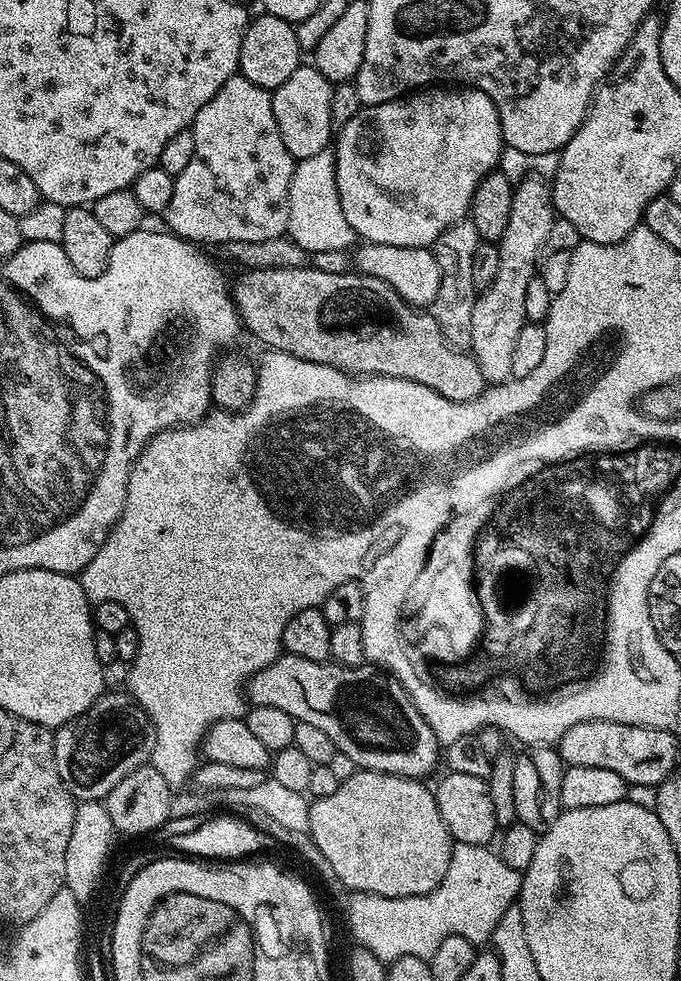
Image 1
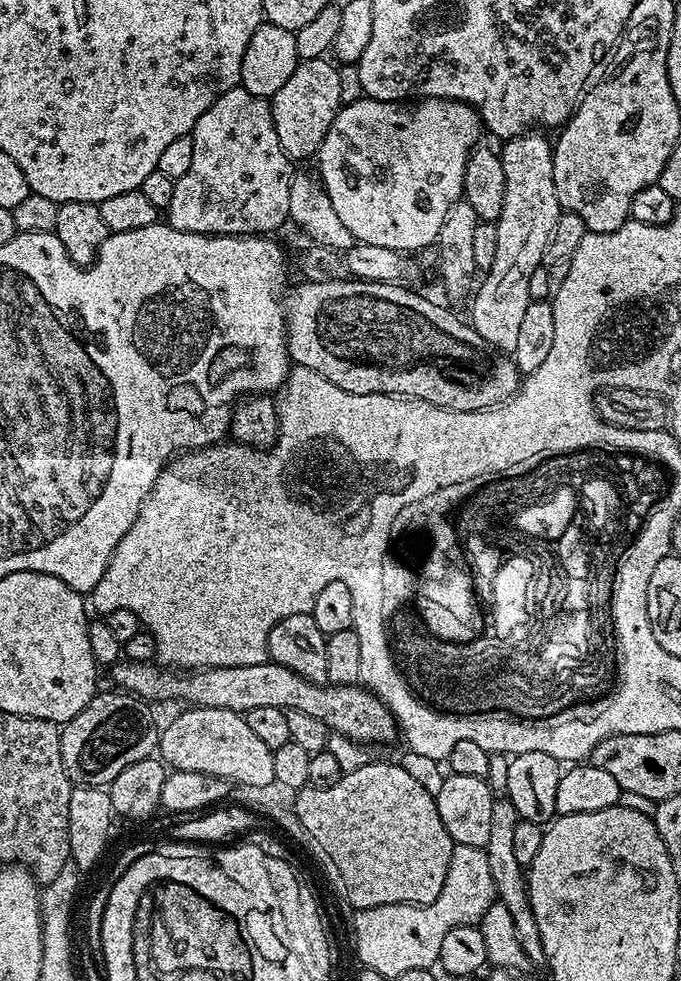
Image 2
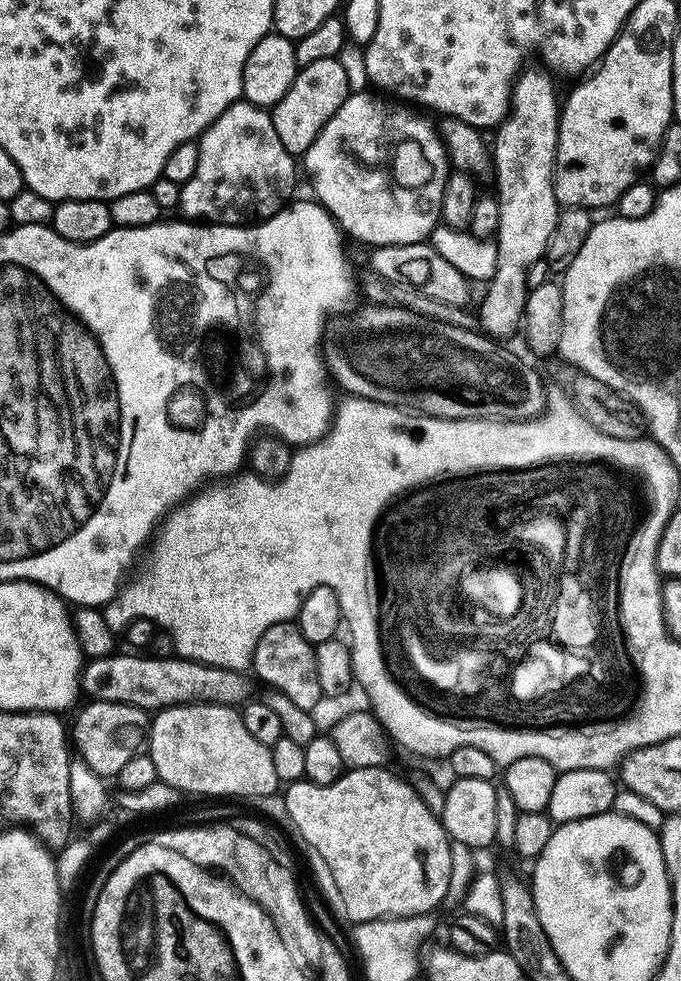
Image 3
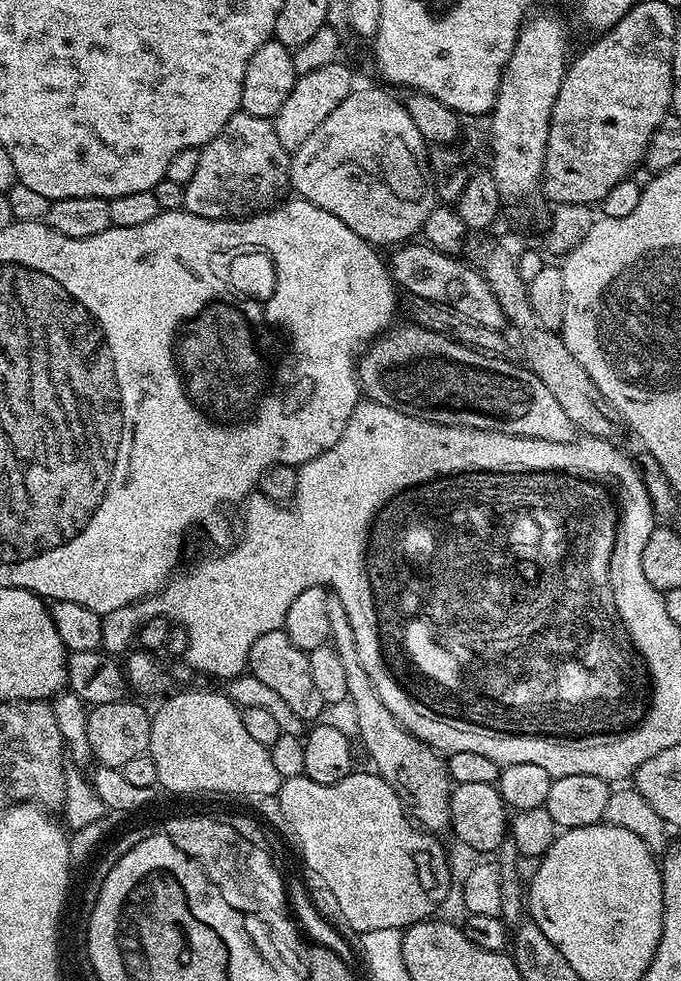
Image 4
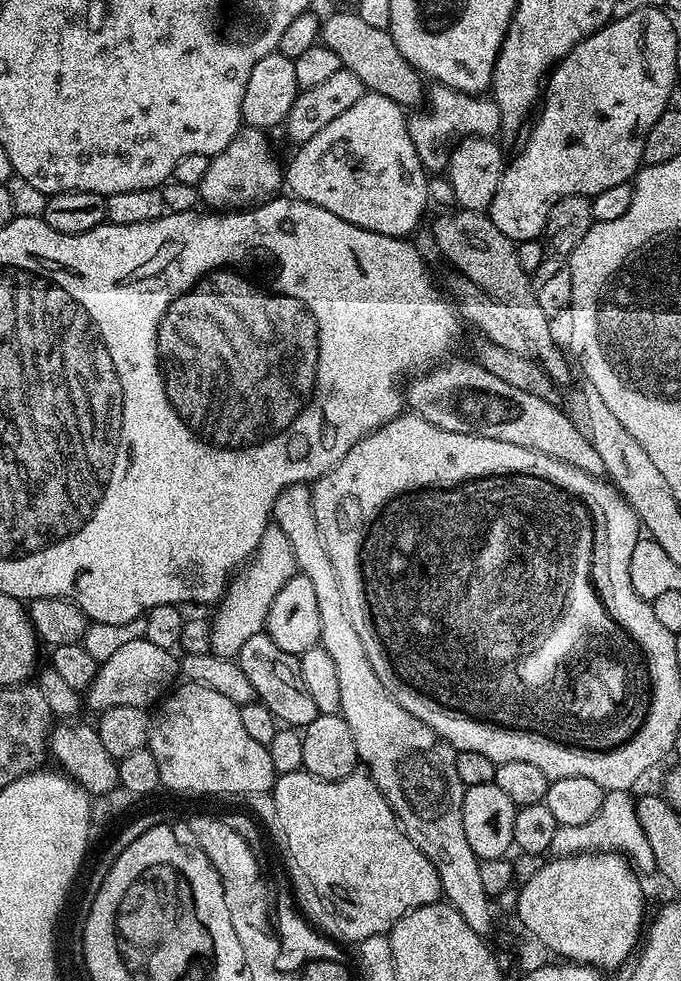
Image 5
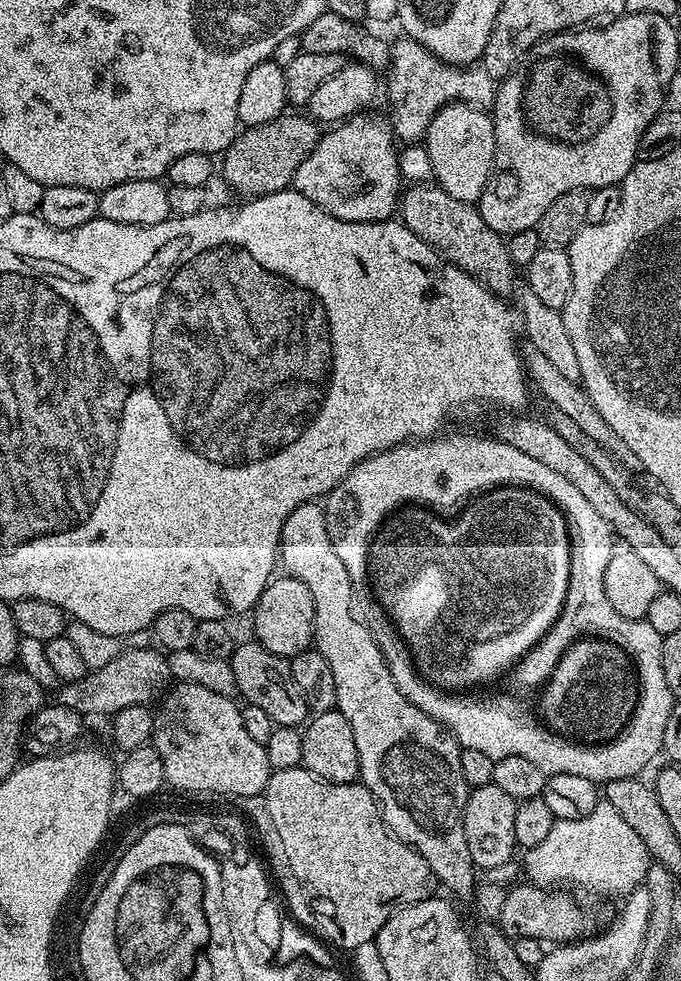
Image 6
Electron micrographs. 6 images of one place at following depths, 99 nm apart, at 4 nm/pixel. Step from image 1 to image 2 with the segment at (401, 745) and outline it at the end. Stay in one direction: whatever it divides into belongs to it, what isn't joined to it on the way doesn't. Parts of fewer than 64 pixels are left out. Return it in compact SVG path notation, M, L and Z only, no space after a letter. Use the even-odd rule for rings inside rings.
M133 660L120 662L111 669L117 689L123 690L141 701L181 700L184 706L197 708L221 708L246 713L255 708L278 706L285 712L302 710L318 718L333 733L357 740L360 744L388 744L397 739L398 732L390 719L388 707L373 692L363 686L351 684L310 684L290 670L271 662L254 666L230 666L229 668L202 668L199 670L173 670L159 663L139 664Z

